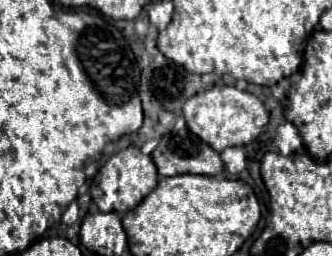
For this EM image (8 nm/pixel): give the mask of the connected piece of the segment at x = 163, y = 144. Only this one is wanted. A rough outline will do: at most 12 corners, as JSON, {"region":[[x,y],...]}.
{"region":[[193,133],[165,135],[151,153],[161,177],[223,173]]}

